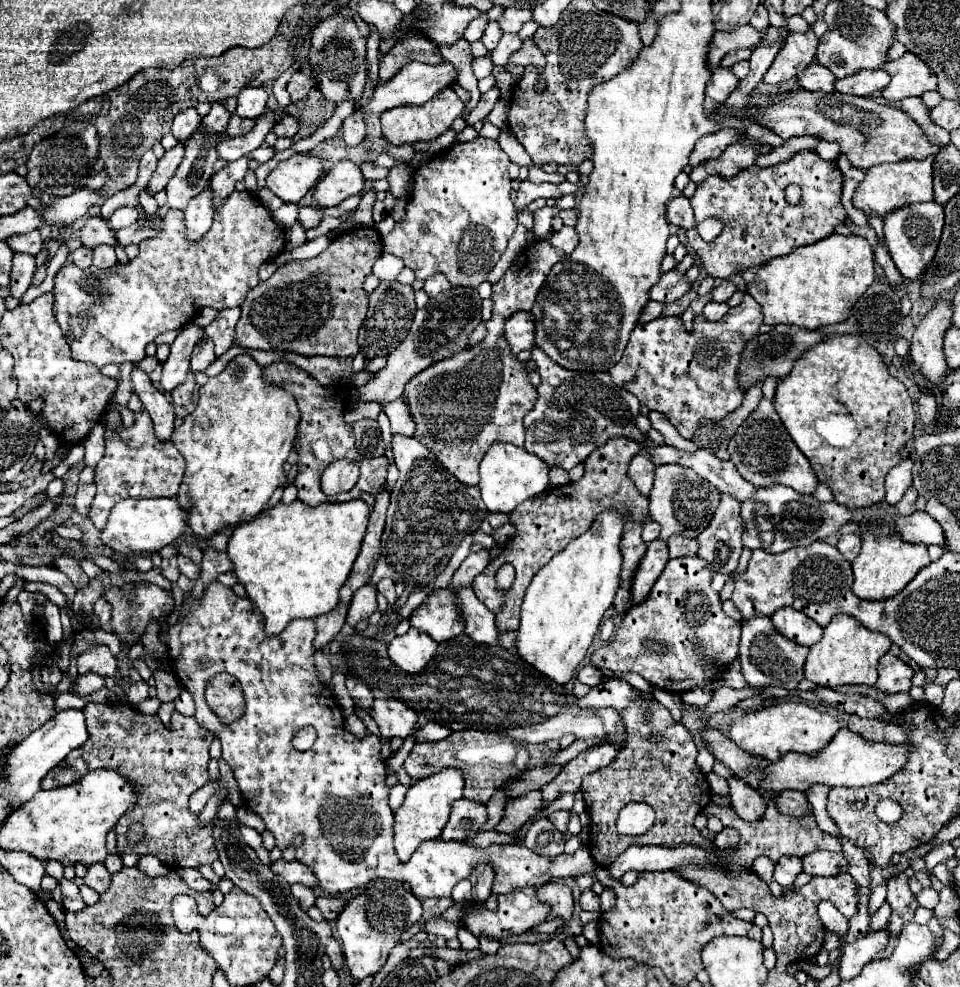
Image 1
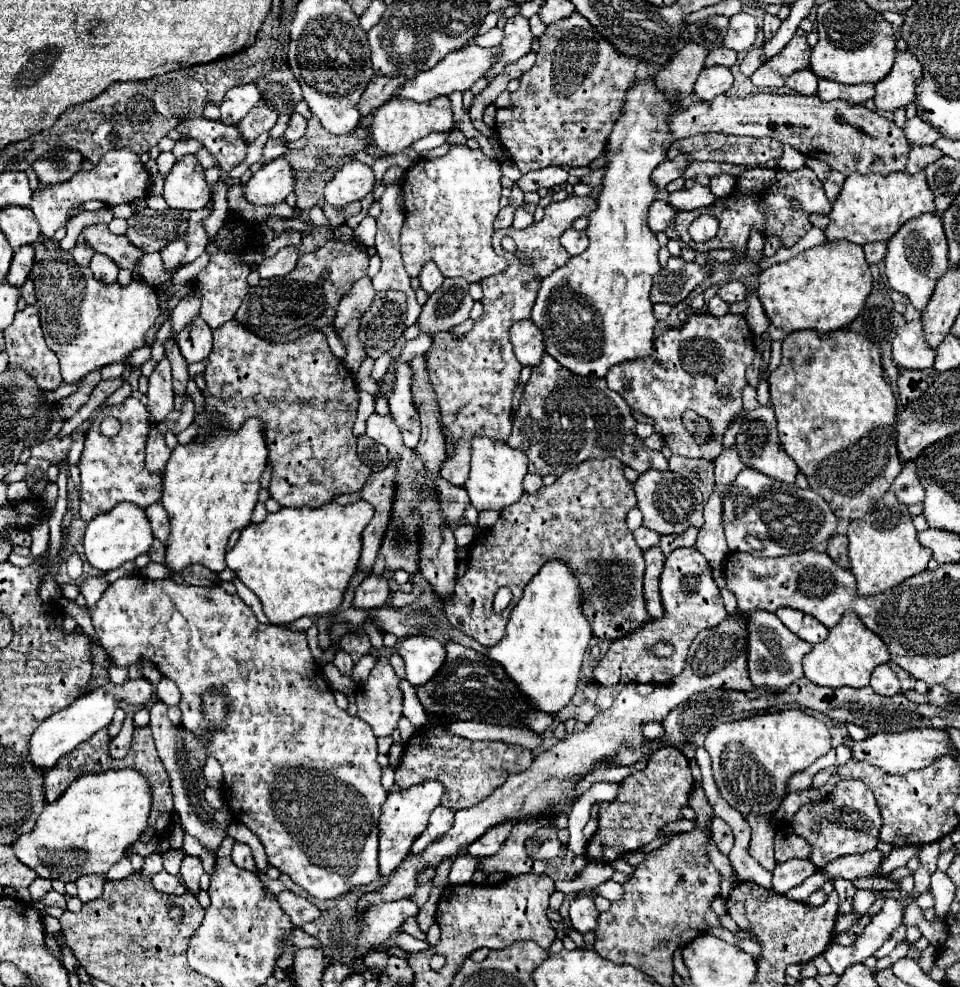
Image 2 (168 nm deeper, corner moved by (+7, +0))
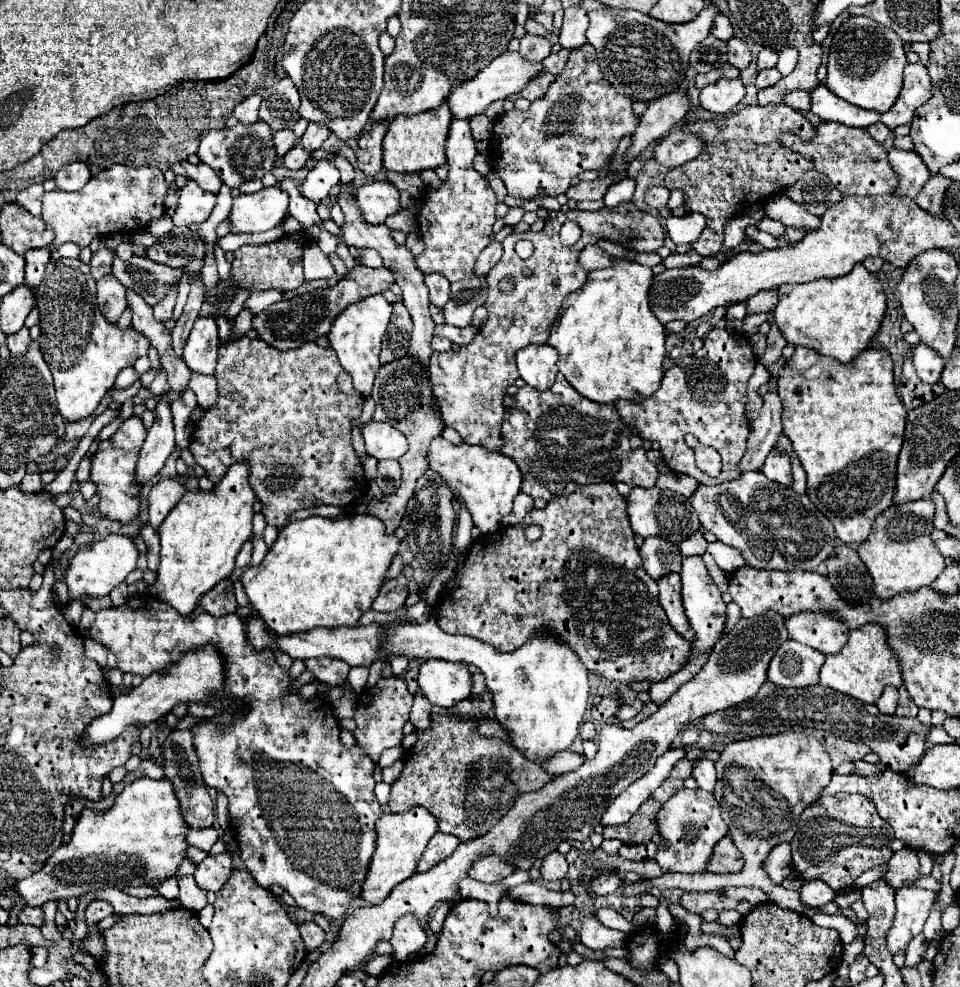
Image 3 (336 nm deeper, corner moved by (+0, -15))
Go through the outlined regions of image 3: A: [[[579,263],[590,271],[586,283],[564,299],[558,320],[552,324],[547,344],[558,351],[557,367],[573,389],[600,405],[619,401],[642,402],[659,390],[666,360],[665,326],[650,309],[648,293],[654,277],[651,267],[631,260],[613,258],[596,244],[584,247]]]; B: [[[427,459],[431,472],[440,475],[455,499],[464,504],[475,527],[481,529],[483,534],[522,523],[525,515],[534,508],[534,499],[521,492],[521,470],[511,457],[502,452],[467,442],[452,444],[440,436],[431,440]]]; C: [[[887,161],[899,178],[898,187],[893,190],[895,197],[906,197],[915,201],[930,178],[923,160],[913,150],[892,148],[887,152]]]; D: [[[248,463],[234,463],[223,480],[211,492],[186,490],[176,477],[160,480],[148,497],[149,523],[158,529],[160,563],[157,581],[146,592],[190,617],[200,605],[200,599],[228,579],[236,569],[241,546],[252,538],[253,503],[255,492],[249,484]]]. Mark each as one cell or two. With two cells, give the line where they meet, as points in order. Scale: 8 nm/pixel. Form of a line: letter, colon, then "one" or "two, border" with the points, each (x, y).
A: two, border (614, 258), (610, 266), (590, 271)
B: two, border (520, 491), (512, 500), (510, 510), (499, 521), (501, 526)
C: one
D: two, border (186, 490), (175, 506), (164, 517), (158, 528)

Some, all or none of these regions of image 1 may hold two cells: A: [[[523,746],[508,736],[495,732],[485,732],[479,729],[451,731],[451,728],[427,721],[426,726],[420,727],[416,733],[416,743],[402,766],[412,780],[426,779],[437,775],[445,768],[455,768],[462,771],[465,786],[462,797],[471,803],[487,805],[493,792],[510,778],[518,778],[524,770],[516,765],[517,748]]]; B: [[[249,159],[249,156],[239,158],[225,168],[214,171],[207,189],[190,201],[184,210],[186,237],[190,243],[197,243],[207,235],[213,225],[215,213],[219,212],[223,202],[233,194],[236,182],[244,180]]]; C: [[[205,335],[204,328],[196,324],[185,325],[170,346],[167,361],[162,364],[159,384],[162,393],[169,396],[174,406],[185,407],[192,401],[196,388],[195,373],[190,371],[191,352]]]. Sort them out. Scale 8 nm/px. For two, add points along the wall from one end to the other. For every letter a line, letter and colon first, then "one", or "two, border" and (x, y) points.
A: two, border (452, 732), (443, 739), (416, 741)
B: two, border (209, 186), (211, 193), (210, 205), (214, 214)
C: two, border (190, 371), (186, 374), (185, 379), (169, 395)

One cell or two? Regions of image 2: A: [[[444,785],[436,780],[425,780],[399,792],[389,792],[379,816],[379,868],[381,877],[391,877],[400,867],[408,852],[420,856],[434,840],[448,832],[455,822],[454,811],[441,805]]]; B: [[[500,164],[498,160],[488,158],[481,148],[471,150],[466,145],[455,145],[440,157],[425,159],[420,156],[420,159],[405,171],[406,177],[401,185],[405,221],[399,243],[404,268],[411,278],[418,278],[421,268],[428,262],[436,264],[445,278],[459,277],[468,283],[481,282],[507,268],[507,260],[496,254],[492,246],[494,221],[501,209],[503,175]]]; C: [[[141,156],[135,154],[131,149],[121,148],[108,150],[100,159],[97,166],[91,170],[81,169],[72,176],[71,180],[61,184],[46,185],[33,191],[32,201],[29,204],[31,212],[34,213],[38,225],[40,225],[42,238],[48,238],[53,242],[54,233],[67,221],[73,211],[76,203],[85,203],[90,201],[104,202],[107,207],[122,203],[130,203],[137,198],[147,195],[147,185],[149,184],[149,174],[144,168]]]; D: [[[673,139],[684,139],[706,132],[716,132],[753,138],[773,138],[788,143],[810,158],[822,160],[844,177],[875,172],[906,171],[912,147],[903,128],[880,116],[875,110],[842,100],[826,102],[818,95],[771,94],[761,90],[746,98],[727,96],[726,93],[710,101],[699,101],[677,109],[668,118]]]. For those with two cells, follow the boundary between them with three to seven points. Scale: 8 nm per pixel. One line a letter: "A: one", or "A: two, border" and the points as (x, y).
A: two, border (440, 805), (428, 816), (427, 824), (411, 844), (411, 850)
B: one
C: one
D: one

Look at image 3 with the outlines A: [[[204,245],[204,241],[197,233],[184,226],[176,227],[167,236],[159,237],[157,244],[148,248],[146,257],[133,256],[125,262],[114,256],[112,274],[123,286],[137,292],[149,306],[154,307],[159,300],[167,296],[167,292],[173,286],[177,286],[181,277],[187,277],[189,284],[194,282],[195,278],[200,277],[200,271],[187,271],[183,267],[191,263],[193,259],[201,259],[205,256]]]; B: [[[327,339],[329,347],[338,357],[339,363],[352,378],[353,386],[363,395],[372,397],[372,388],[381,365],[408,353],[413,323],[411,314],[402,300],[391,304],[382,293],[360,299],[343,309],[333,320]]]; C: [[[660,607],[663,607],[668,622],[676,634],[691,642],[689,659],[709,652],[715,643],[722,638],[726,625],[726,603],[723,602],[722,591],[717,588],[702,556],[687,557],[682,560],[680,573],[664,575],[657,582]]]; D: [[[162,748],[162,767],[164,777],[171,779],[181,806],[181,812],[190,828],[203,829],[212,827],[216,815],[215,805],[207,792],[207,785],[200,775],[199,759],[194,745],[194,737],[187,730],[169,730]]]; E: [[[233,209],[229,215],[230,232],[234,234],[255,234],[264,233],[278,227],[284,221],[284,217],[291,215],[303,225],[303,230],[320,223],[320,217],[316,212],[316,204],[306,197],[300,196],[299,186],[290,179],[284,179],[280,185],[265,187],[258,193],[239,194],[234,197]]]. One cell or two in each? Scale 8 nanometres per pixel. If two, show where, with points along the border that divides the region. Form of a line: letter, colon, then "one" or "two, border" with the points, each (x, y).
A: two, border (146, 256), (153, 261), (173, 267), (182, 267)
B: two, border (392, 304), (386, 331), (381, 340), (379, 361), (382, 364)
C: two, border (680, 573), (683, 613), (695, 634), (691, 642)
D: one
E: two, border (280, 185), (289, 197), (287, 205), (288, 214)

